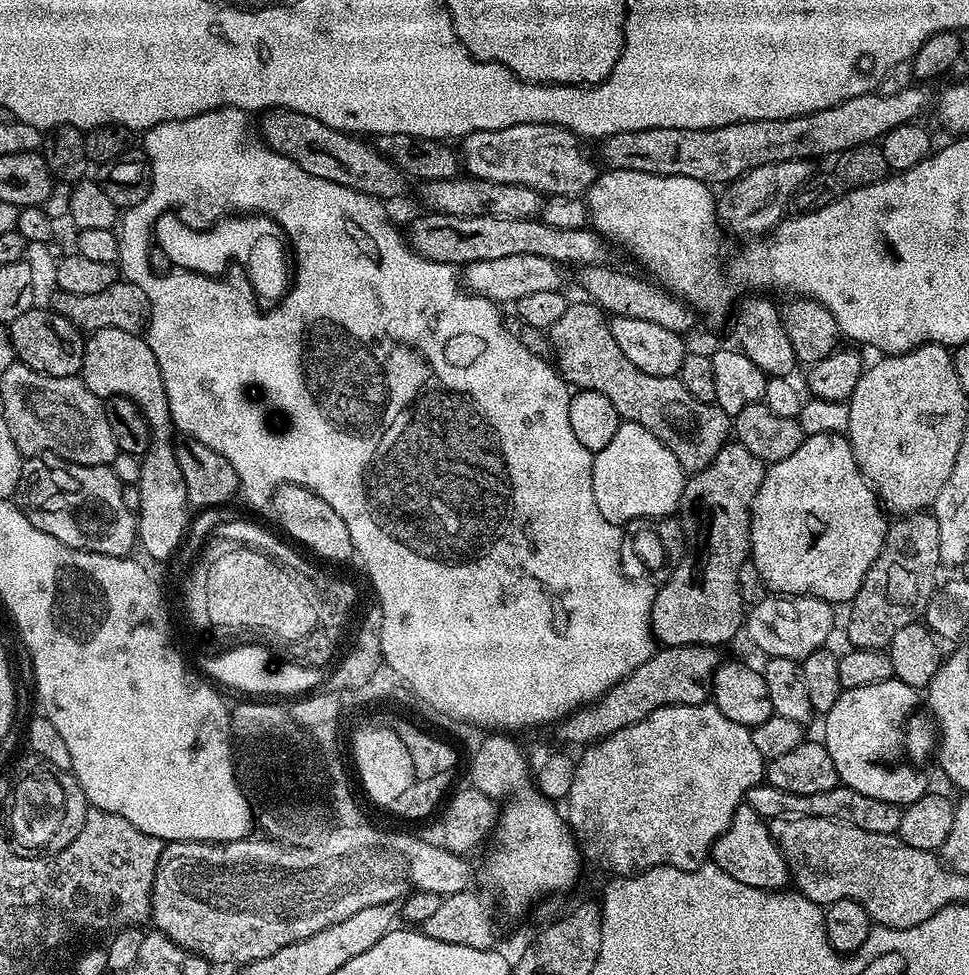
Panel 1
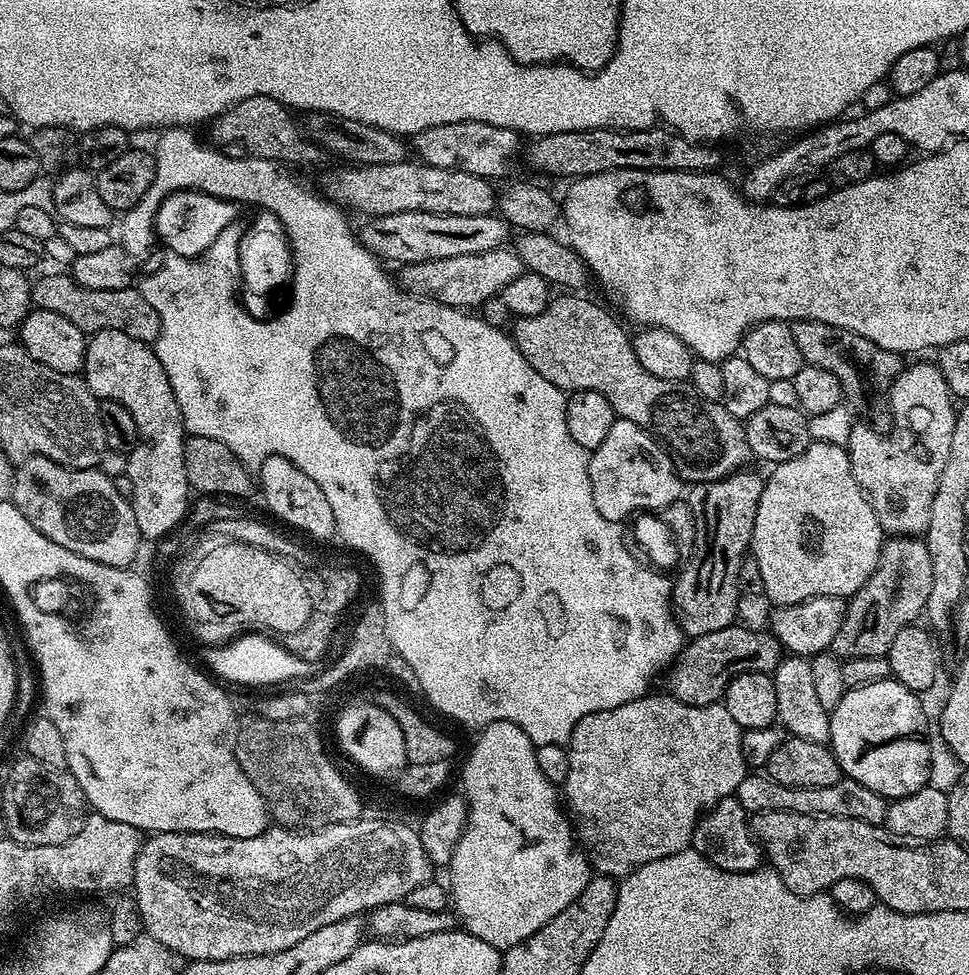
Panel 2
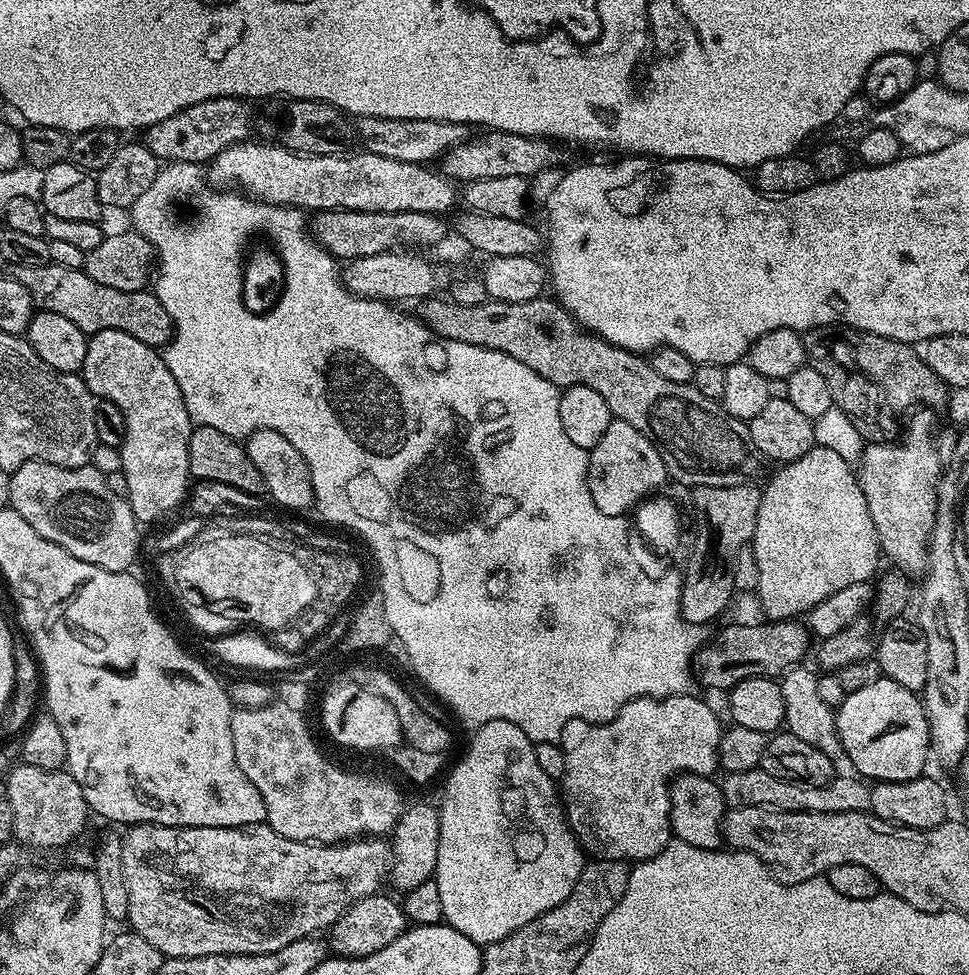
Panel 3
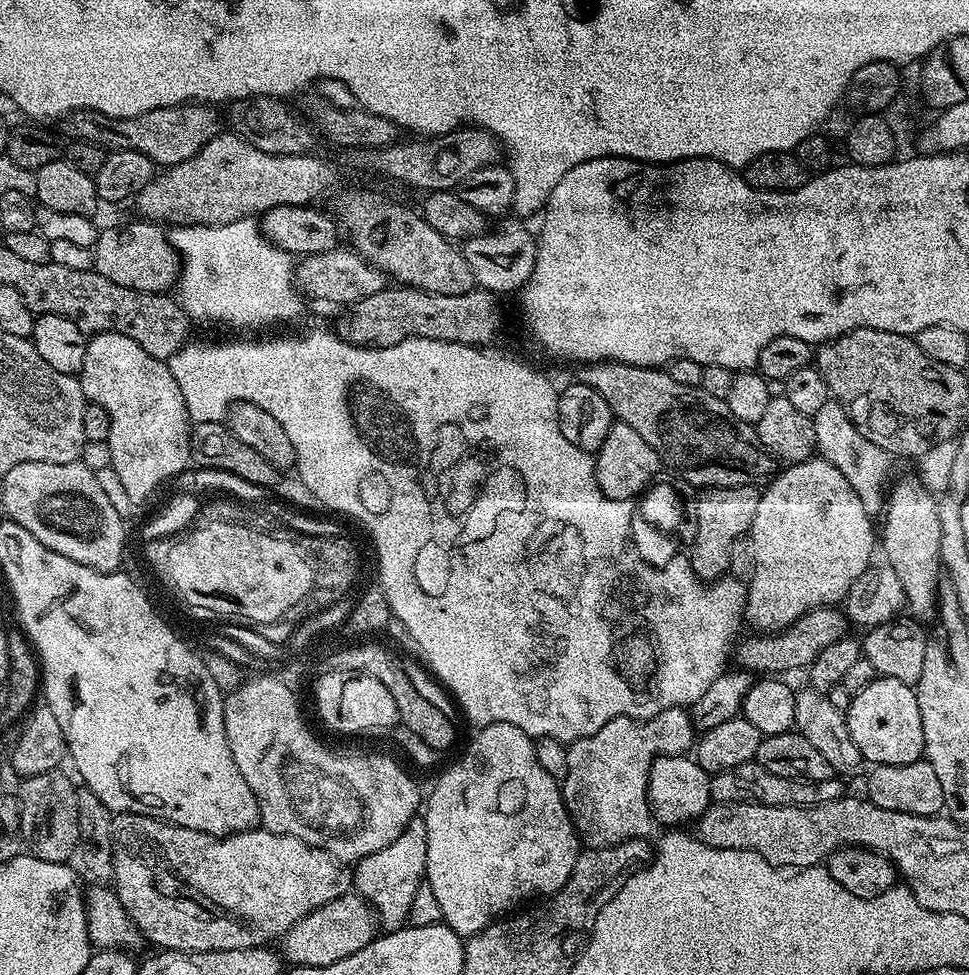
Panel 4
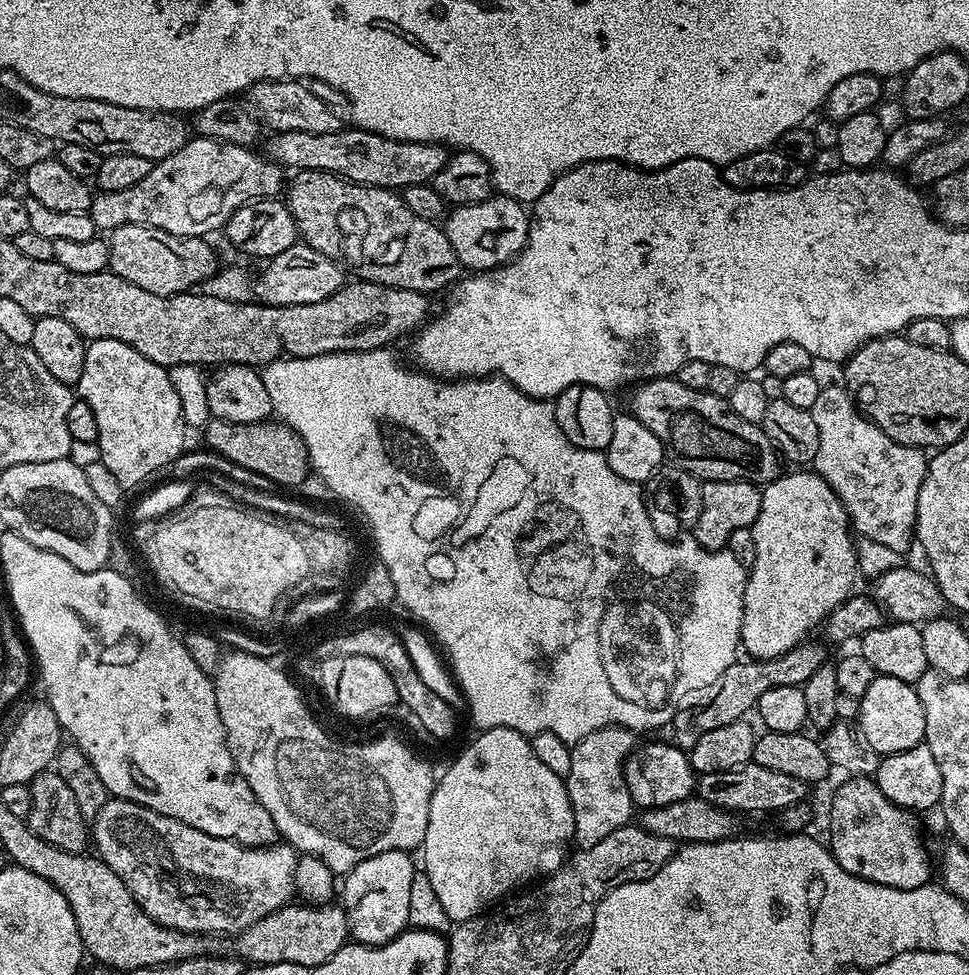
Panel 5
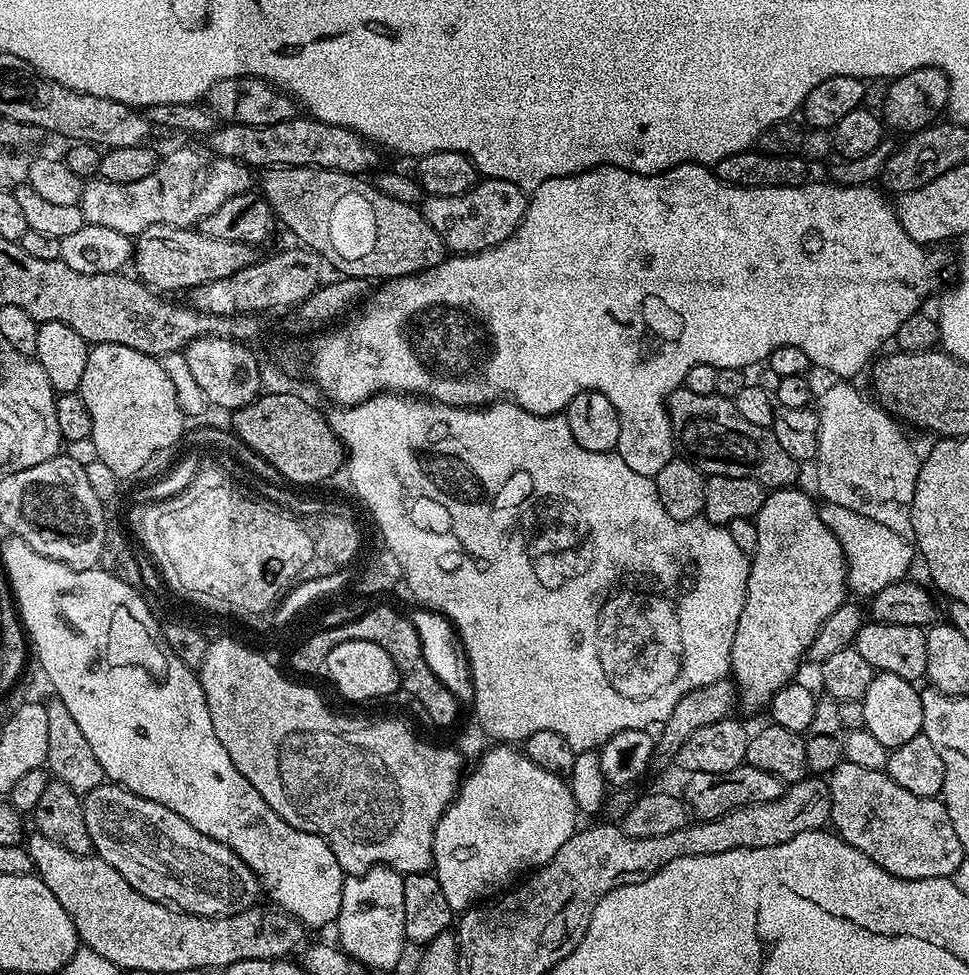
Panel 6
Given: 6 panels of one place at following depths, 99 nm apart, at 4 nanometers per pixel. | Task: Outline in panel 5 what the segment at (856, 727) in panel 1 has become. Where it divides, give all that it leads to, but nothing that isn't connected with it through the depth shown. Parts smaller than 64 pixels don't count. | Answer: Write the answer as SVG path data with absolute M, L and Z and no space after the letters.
M878 674L874 682L870 682L866 694L859 697L859 702L858 731L881 757L898 754L924 743L926 714L922 714L922 702L918 702L918 694L913 685Z

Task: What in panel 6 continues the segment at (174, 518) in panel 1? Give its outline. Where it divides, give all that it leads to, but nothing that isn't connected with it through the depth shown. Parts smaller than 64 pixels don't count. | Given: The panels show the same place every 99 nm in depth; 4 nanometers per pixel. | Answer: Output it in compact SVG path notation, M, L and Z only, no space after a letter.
M97 344L89 347L79 394L86 402L86 410L90 410L92 440L97 451L97 460L106 462L106 466L110 466L110 470L114 470L121 481L138 475L159 452L174 447L185 435L186 417L180 411L174 382L170 382L163 363L155 356L130 350L130 346Z

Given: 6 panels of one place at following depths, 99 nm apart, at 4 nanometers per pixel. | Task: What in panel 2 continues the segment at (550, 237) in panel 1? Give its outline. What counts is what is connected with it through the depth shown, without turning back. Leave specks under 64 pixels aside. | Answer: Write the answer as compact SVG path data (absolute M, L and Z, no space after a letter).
M403 212L374 216L358 228L358 239L381 261L393 260L396 266L430 262L438 258L458 258L458 254L482 254L486 250L503 248L509 243L510 225L499 214L491 216L459 216L458 214L430 214Z

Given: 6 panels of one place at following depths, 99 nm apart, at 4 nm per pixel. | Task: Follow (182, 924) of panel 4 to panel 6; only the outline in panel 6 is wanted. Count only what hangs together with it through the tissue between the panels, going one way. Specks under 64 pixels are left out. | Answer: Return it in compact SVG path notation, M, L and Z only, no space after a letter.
M111 782L87 792L82 803L95 855L110 862L138 894L199 916L238 914L262 896L260 881L234 850L194 830L174 810Z

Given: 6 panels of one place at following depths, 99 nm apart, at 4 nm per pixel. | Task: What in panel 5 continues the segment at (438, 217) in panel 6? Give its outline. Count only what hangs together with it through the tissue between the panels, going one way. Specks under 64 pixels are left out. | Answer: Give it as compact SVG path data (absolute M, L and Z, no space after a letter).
M493 194L482 202L455 205L443 217L442 227L461 265L473 273L488 272L511 264L528 245L530 212L519 200Z

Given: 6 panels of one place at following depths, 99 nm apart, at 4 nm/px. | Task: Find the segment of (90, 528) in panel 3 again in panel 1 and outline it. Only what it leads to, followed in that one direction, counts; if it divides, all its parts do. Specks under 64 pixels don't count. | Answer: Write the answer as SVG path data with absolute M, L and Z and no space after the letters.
M41 454L27 457L20 466L20 485L15 495L21 510L38 526L38 530L46 530L50 538L58 538L71 548L81 548L87 552L110 554L111 556L128 556L131 548L138 544L136 534L137 513L126 510L122 503L121 482L108 466L82 466L60 456Z

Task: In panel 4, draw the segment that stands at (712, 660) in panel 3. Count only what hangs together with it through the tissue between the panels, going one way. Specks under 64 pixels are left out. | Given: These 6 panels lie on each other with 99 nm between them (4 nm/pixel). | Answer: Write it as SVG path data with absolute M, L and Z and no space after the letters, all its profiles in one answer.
M839 607L815 608L802 614L802 618L798 618L781 632L752 634L756 636L748 636L744 641L741 639L735 645L734 660L737 660L740 663L737 665L749 674L788 674L784 672L792 672L795 668L807 670L814 658L818 658L818 654L826 650L826 646L834 646L834 642L849 635L849 632L848 618Z

